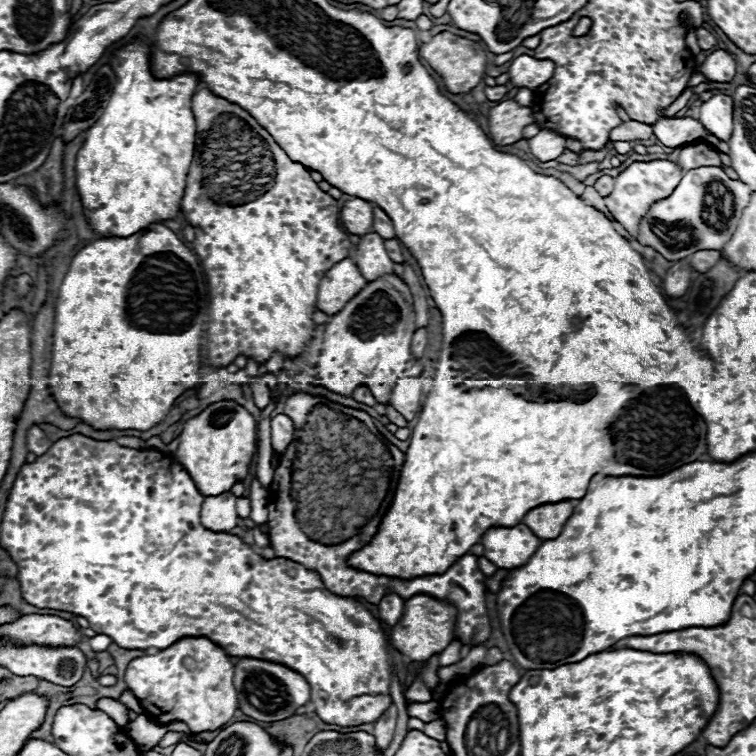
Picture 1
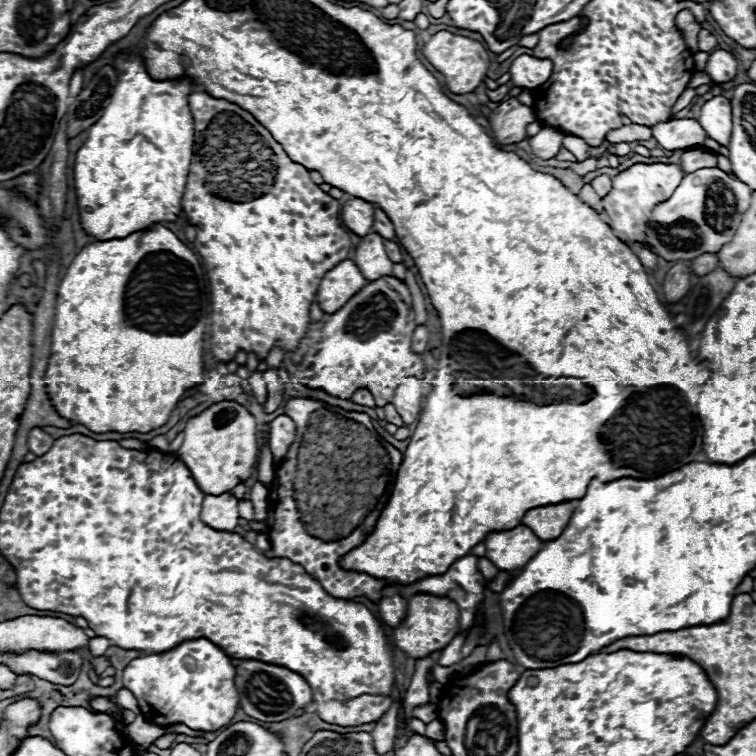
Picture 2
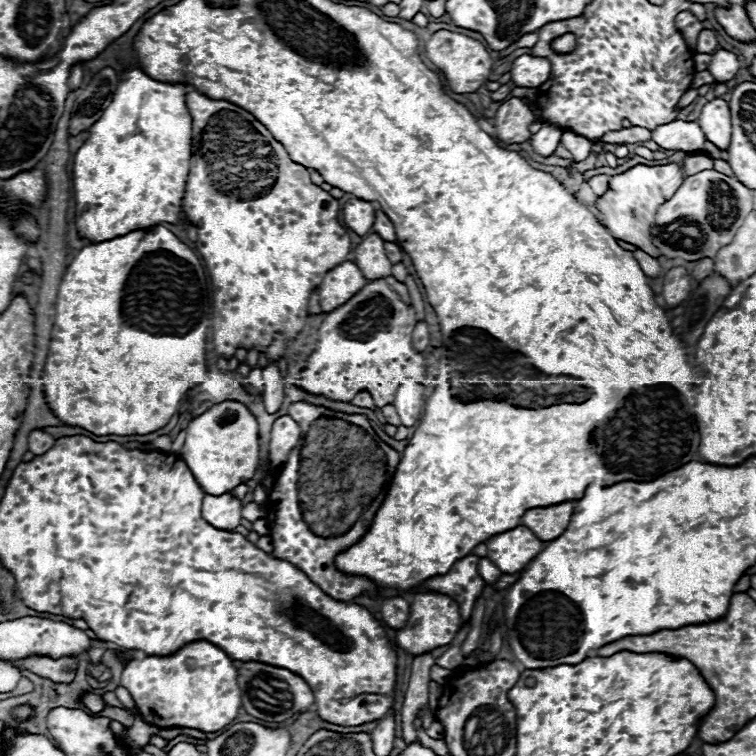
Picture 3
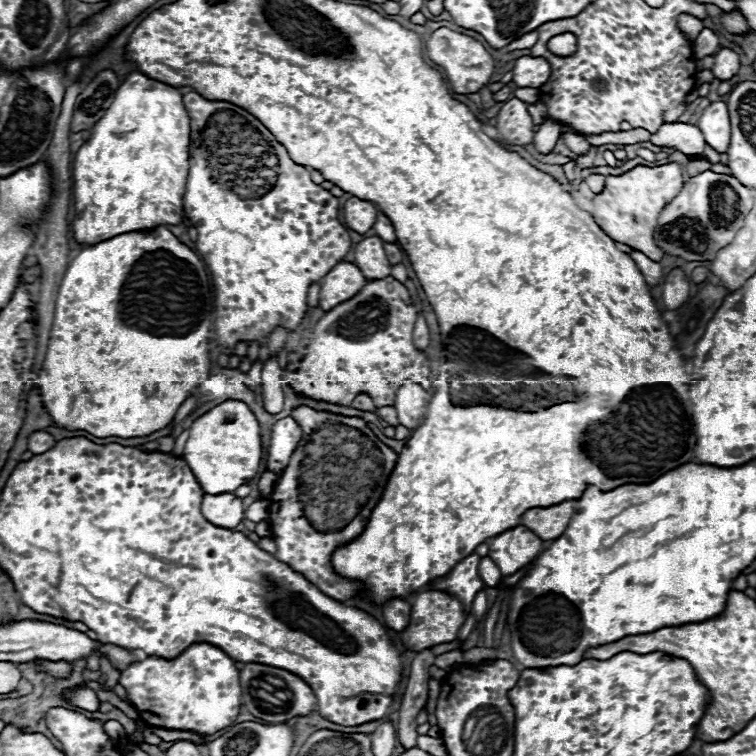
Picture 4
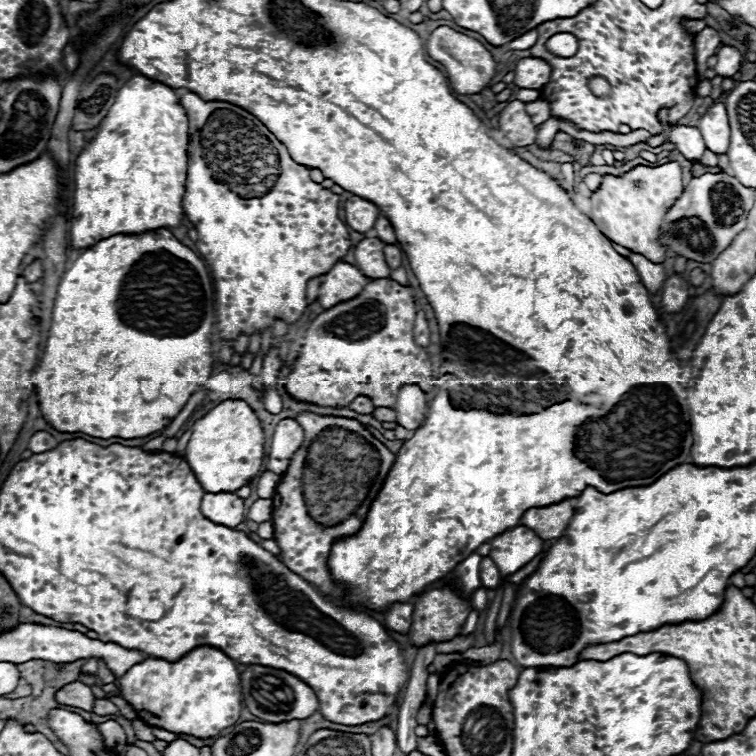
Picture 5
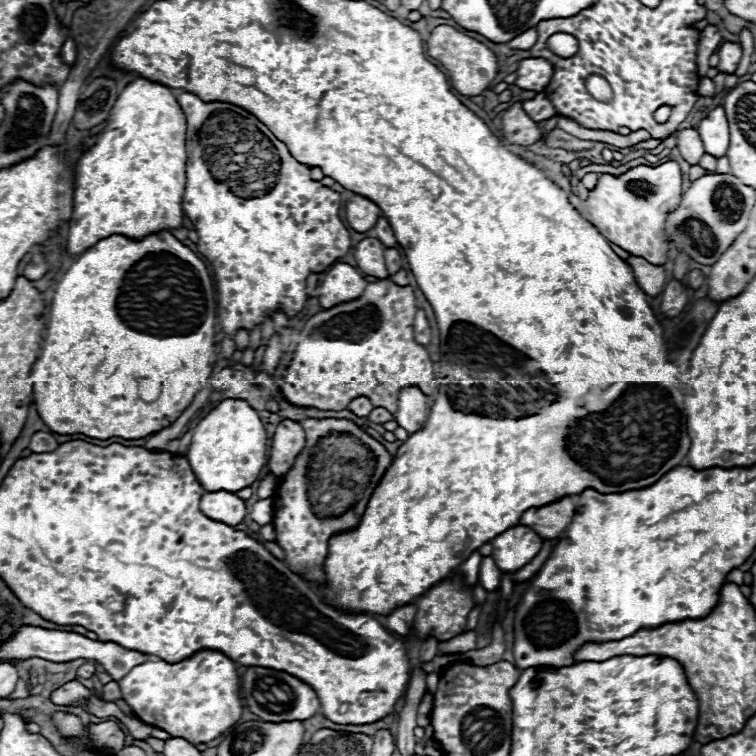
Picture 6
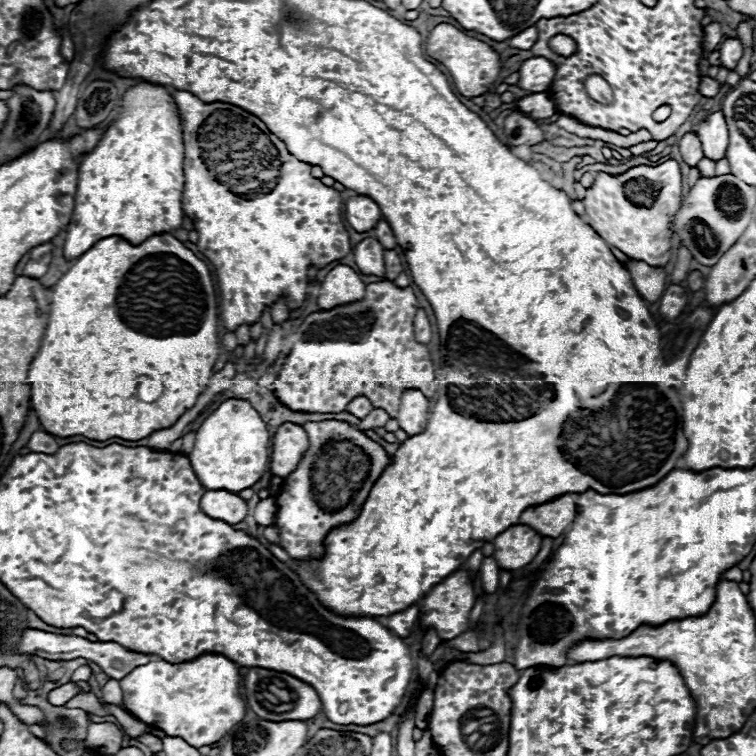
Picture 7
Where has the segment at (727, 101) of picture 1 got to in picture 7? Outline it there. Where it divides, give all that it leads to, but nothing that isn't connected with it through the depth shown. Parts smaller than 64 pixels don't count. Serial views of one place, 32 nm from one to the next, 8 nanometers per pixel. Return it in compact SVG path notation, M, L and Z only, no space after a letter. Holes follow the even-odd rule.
M716 110L706 120L698 124L698 138L702 142L704 156L720 160L726 156L728 148L728 124L722 110Z

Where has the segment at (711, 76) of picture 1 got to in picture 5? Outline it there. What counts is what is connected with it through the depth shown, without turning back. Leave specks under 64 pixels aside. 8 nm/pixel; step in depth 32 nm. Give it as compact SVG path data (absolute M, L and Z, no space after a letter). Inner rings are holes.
M720 46L718 52L716 52L716 56L718 56L718 62L714 66L716 76L730 78L730 76L734 76L740 70L742 54L736 48L732 48L732 46Z

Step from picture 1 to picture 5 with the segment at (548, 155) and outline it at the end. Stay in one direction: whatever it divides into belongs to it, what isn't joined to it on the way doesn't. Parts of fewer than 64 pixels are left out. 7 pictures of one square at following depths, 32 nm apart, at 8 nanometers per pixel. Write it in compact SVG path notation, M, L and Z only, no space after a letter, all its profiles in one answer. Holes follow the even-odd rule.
M548 118L544 124L540 124L538 128L538 136L536 136L536 144L540 148L550 148L550 144L554 142L556 132L560 130L560 120L556 118Z

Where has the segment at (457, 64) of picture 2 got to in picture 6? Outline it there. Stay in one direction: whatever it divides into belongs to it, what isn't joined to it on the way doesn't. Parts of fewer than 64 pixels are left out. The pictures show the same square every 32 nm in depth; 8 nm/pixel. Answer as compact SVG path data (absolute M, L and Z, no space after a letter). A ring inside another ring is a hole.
M436 26L426 42L426 52L434 60L442 62L442 66L448 70L452 88L464 96L482 94L490 86L490 82L496 78L496 72L498 72L496 56L482 42L454 30L452 26Z

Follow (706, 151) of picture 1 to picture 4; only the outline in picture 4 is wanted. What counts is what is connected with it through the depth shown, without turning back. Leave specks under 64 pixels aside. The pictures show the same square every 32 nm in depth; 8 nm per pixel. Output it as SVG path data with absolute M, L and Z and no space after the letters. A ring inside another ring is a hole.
M688 158L688 166L686 166L686 172L688 176L694 176L698 172L704 172L704 170L710 170L712 164L704 158Z

